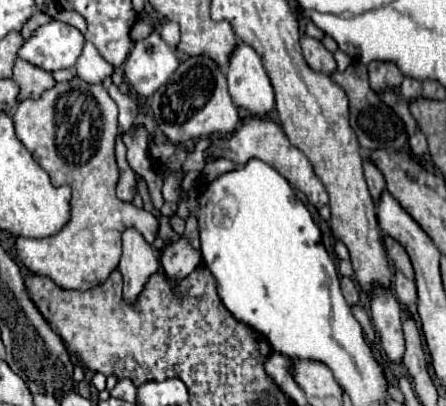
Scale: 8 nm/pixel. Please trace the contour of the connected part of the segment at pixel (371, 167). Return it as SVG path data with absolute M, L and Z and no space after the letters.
M365 155L363 157L363 169L365 169L365 181L369 185L369 191L371 191L371 197L377 201L381 191L385 189L385 179L383 179L383 173L377 169L377 165Z

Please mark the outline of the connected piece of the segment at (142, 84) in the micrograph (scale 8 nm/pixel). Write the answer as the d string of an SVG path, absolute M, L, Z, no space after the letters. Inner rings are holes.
M153 33L147 39L135 41L125 61L125 79L141 97L151 97L177 67L177 53L161 39L161 35Z

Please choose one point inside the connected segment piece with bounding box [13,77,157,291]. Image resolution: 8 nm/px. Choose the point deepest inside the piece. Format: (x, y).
(71, 130)

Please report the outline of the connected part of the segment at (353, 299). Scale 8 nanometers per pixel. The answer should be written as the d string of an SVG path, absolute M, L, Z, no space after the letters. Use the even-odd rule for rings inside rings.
M341 277L341 291L343 291L345 301L349 305L357 305L359 303L359 287L353 283L351 277Z

